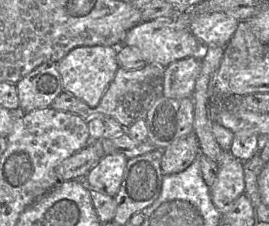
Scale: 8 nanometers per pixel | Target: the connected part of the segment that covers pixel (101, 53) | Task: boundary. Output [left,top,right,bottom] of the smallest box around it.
[57,46,119,107]

